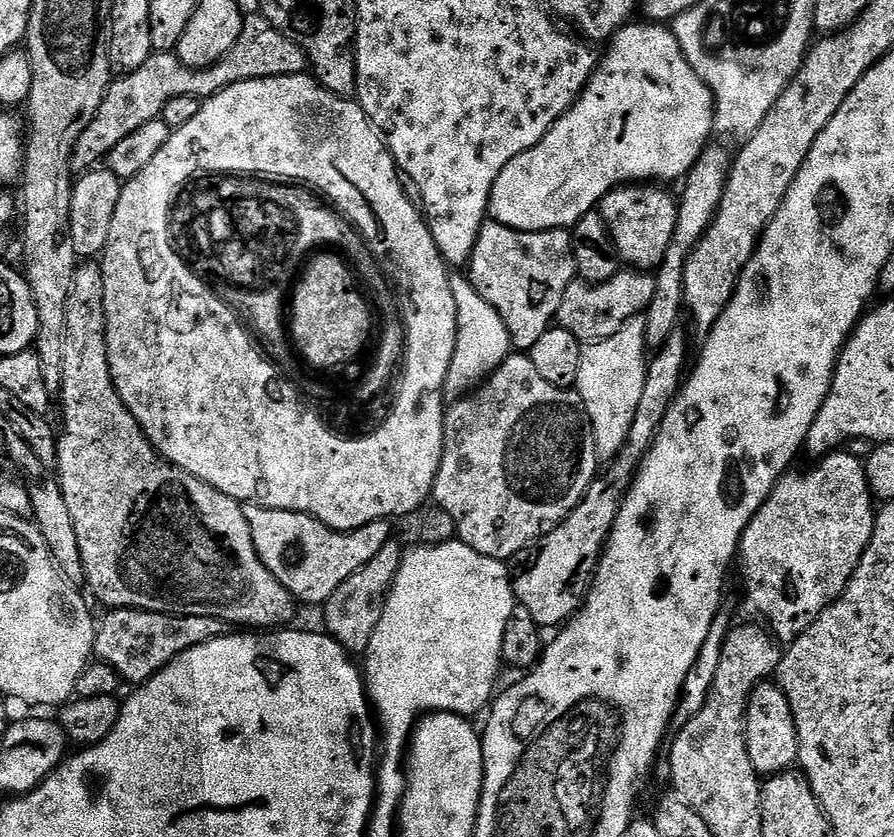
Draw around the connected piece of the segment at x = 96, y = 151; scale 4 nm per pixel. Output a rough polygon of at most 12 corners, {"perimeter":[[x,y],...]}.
{"perimeter":[[259,14],[209,68],[153,52],[108,85],[72,171],[161,119],[170,98],[203,102],[254,78],[299,76],[308,55]]}

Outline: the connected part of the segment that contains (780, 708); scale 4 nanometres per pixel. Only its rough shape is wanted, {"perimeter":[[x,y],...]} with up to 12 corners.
{"perimeter":[[779,683],[750,694],[744,736],[761,777],[799,761],[794,714]]}

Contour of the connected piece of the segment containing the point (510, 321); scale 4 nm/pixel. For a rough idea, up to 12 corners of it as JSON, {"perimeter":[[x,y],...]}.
{"perimeter":[[480,228],[466,275],[513,349],[577,279],[571,231]]}

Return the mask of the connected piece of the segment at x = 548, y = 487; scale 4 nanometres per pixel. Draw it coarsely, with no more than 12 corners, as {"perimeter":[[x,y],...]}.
{"perimeter":[[509,354],[444,413],[435,507],[505,562],[598,475],[580,396]]}

